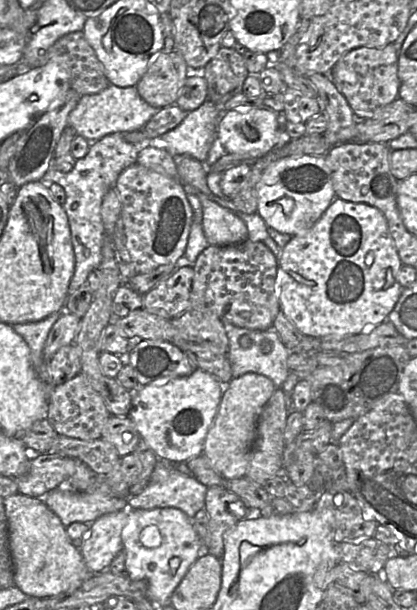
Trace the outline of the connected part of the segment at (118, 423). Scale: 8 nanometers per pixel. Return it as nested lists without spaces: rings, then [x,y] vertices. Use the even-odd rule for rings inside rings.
[[[113,415],[106,421],[101,438],[111,443],[120,457],[133,453],[140,440],[135,425],[129,417]]]

